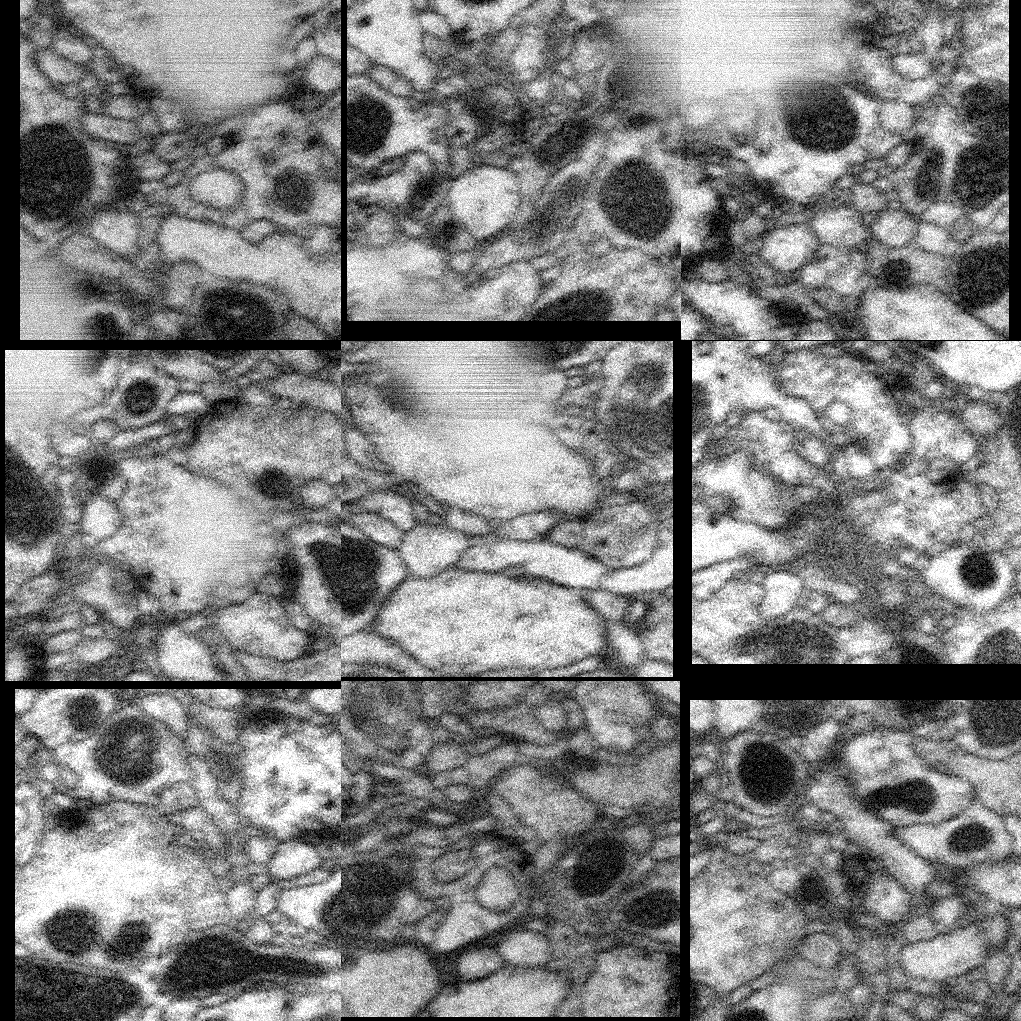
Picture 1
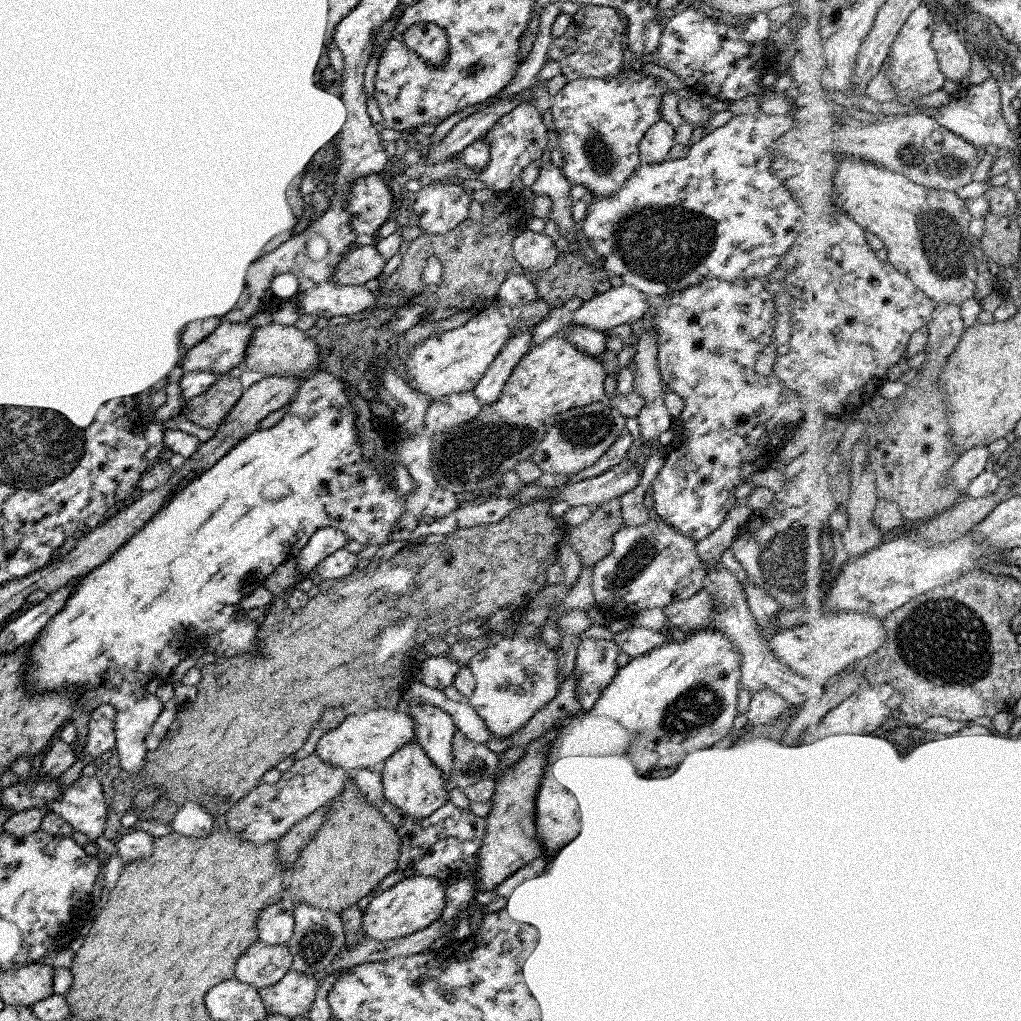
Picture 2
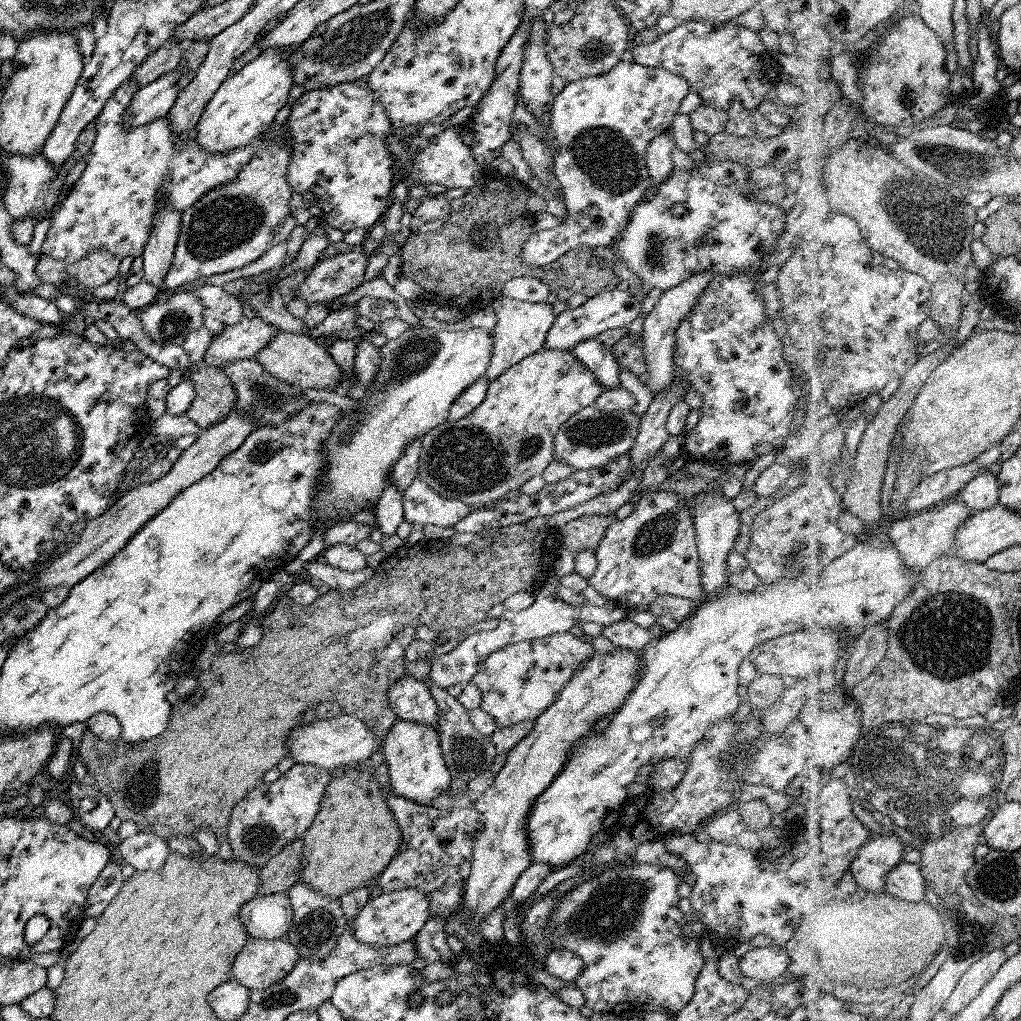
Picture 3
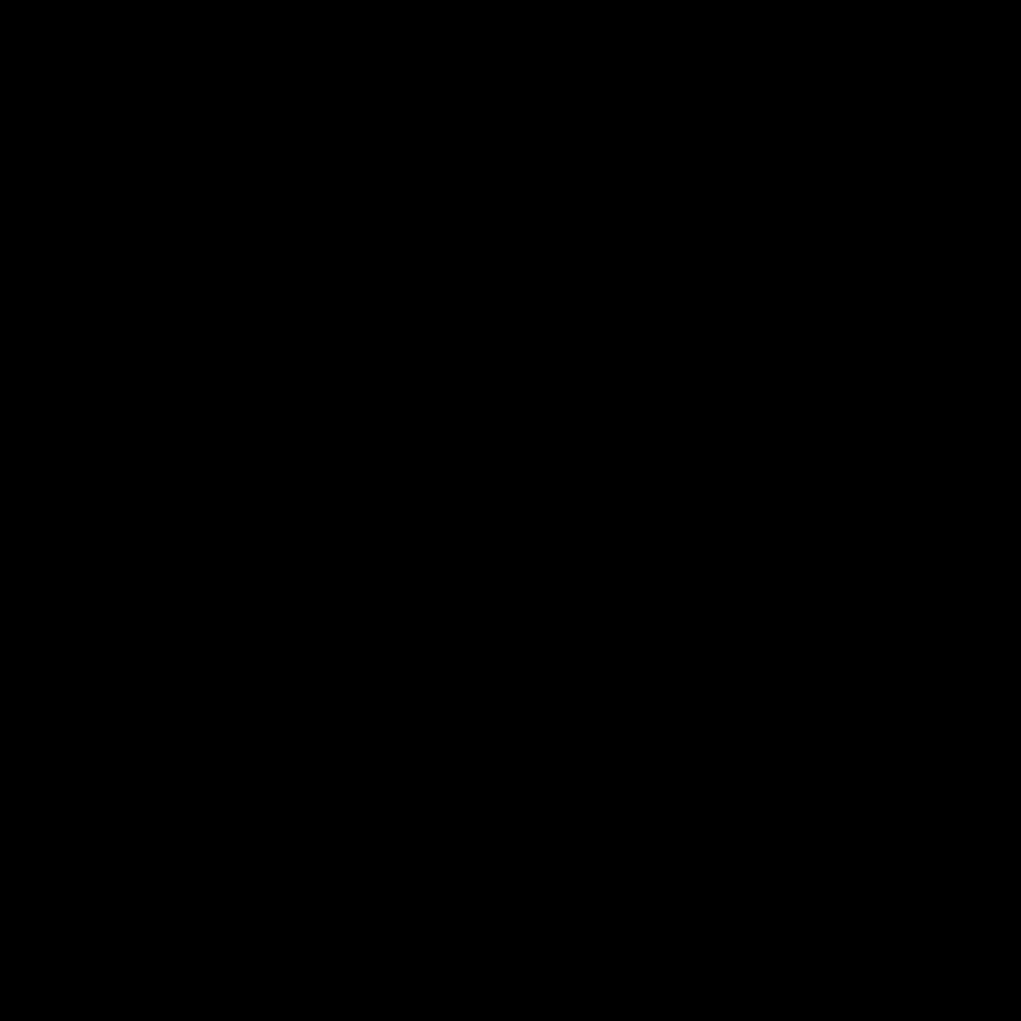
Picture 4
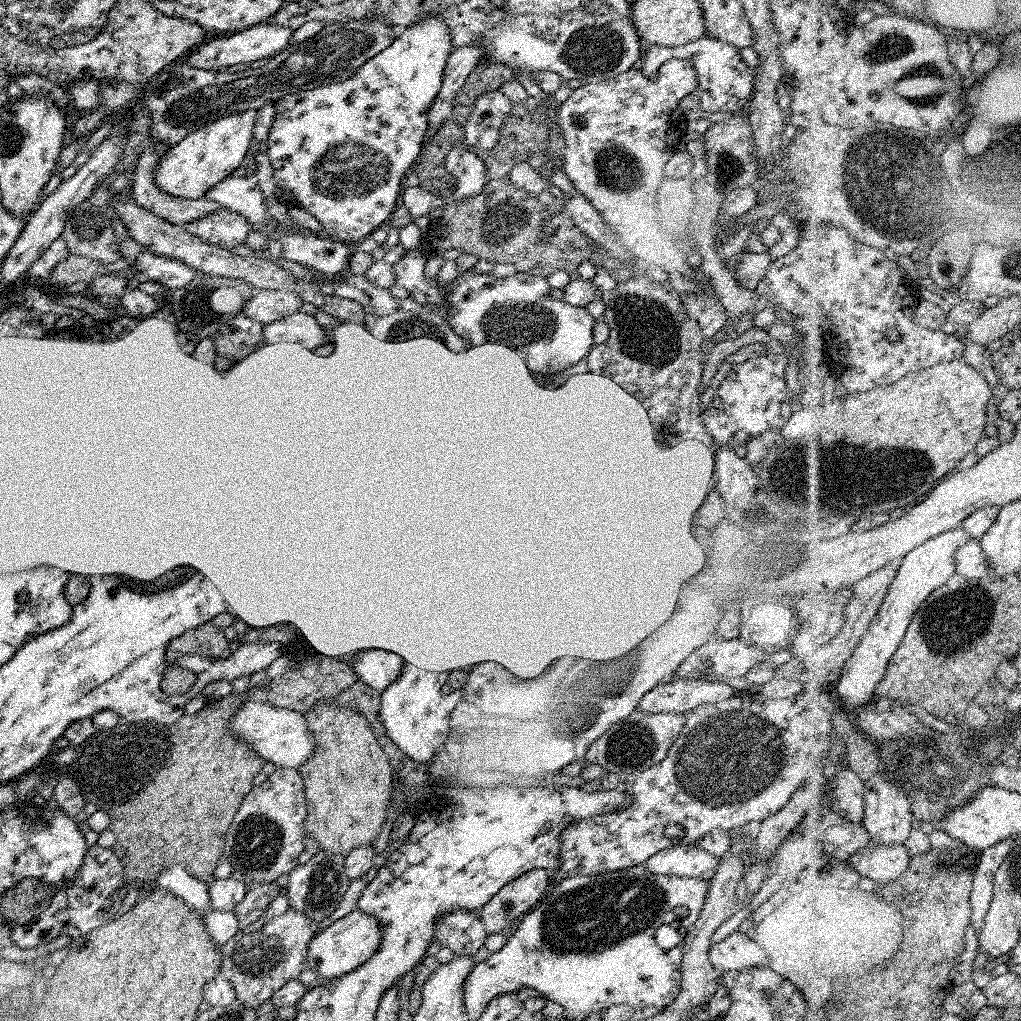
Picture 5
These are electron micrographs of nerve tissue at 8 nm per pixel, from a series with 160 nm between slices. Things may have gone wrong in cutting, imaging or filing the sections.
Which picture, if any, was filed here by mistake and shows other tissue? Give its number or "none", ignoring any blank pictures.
1

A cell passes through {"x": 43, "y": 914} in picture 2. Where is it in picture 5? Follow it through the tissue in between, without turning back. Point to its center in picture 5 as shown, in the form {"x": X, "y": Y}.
{"x": 40, "y": 844}

